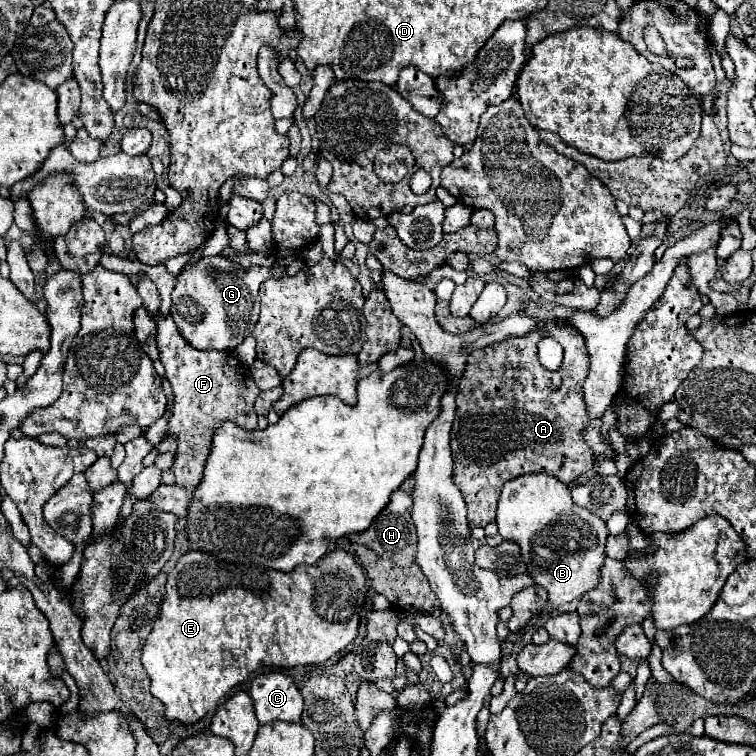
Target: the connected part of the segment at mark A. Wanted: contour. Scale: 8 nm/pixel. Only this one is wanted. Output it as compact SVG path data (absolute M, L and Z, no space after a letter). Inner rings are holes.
M524 301L520 307L522 307L522 311L528 313L530 317L538 319L542 327L540 327L540 329L534 329L534 331L530 331L530 333L526 333L524 337L508 337L508 339L504 339L504 341L500 341L500 343L492 343L492 345L488 345L488 347L482 347L482 349L478 349L478 351L472 351L470 357L468 357L468 363L466 363L464 377L460 379L460 387L458 387L458 397L456 397L456 405L458 405L458 409L456 409L456 425L454 425L454 429L452 429L452 453L454 453L454 475L452 475L452 479L454 479L454 485L462 491L462 497L464 497L464 501L466 501L468 525L470 525L470 529L474 529L474 527L486 527L488 523L494 521L494 517L496 517L496 501L498 501L498 495L500 495L500 491L502 491L502 485L504 485L508 479L514 479L514 477L524 475L524 473L540 473L540 471L542 471L542 473L554 475L554 477L558 477L562 483L570 485L570 483L576 481L582 473L586 473L586 471L590 471L590 469L594 467L592 449L588 447L588 443L586 443L584 437L582 437L584 429L588 427L586 421L590 419L590 413L588 413L588 409L586 409L586 403L582 401L582 379L586 379L586 373L590 371L590 357L588 357L588 353L586 353L586 341L584 341L582 333L578 333L578 329L560 323L560 321L558 321L554 315L550 315L546 309L540 309L538 303L534 303L534 301ZM544 337L554 337L554 339L564 347L564 361L562 361L562 367L556 369L556 371L544 369L544 367L540 365L540 361L538 361L538 341L544 339Z

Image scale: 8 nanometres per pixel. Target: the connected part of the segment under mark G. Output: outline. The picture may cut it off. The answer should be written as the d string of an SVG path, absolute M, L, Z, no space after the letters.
M214 255L214 257L202 257L196 263L186 263L182 267L182 271L176 277L176 285L172 291L172 317L174 323L180 331L180 335L196 349L216 349L216 351L234 351L236 345L240 345L254 329L256 321L258 321L258 313L260 313L260 297L258 297L258 287L264 279L278 279L286 273L284 267L272 265L272 267L250 267L244 269L242 265L222 257L222 255Z

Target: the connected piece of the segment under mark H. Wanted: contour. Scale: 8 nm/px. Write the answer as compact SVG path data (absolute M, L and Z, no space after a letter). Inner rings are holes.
M396 489L390 495L390 503L374 519L370 529L366 529L364 533L350 535L350 541L362 543L362 545L374 549L374 553L378 553L382 559L390 559L390 561L394 561L400 567L410 567L414 563L414 553L418 551L416 549L418 539L414 537L414 521L410 517L410 505L412 505L412 497L404 489Z

